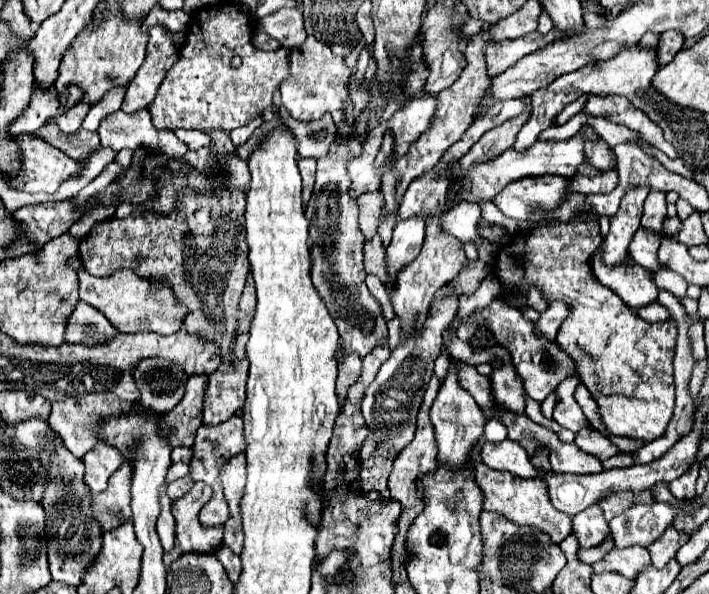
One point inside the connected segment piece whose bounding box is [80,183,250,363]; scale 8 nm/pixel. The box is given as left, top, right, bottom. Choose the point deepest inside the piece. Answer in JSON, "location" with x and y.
{"location":[200,250]}

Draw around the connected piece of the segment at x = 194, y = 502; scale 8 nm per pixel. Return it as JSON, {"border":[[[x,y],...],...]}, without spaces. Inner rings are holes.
{"border":[[[192,489],[172,503],[172,515],[176,519],[176,545],[170,553],[164,553],[166,567],[184,553],[216,553],[216,549],[220,549],[222,529],[202,529],[198,521],[198,511],[210,497],[210,489],[202,489],[198,493]]]}

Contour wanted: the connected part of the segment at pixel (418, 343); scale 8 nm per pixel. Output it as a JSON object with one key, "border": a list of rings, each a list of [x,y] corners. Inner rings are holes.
{"border":[[[454,295],[434,301],[430,305],[430,311],[426,313],[426,323],[422,323],[422,331],[418,331],[414,339],[406,339],[406,343],[400,343],[392,351],[390,359],[380,367],[374,383],[370,383],[370,387],[364,393],[362,415],[366,419],[370,435],[366,437],[360,449],[360,465],[362,465],[360,477],[362,477],[362,489],[366,493],[376,491],[382,497],[386,497],[392,461],[398,455],[398,451],[402,451],[414,437],[416,413],[420,409],[426,385],[432,377],[434,361],[440,355],[442,333],[454,319],[454,313],[456,313],[454,307],[458,309],[458,300]]]}

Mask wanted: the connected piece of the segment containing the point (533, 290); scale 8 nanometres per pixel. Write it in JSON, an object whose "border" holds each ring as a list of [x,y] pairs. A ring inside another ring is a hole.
{"border":[[[530,287],[528,291],[528,305],[536,311],[544,311],[550,303],[546,301],[546,297],[542,295],[542,289],[540,287]]]}

